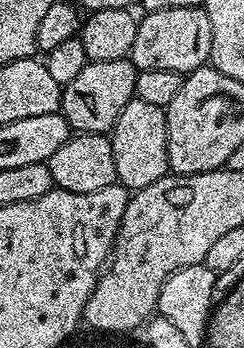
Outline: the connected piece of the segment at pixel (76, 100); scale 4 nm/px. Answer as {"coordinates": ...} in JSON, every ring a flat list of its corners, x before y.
{"coordinates":[[128,57,110,59,107,63,86,61,83,71,63,86,60,113,67,119,70,130,77,133,108,134,119,119,123,107,134,100,135,79,139,70]]}

